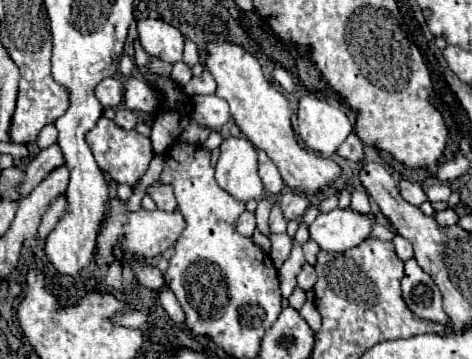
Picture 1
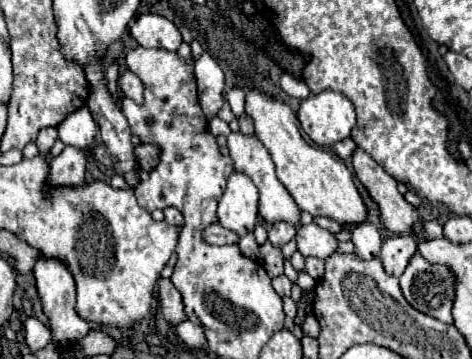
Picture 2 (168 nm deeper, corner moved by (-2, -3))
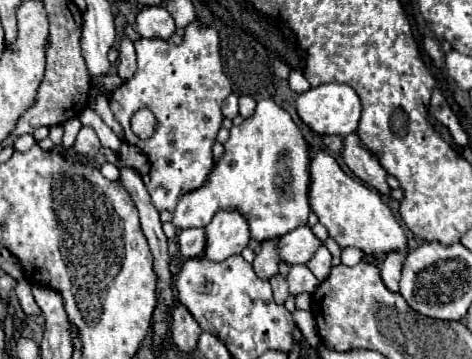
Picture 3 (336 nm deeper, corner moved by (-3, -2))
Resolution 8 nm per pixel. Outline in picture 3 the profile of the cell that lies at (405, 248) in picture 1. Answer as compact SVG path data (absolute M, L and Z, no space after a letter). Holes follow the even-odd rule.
M390 253L382 261L382 265L380 265L382 281L394 293L398 291L398 283L400 283L400 267L402 267L402 261L404 261L404 255L402 253Z

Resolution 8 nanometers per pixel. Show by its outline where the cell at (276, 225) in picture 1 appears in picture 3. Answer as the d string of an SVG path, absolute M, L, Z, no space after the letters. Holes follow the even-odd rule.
M274 275L270 279L270 285L272 285L272 291L274 291L274 301L284 305L286 299L288 299L288 283L286 283L286 279L282 275Z

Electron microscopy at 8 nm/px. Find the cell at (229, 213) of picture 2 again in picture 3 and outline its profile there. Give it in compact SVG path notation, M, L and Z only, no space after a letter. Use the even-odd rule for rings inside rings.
M218 211L212 223L206 227L206 251L202 257L212 263L224 261L232 255L242 253L250 241L250 231L244 215L238 211Z

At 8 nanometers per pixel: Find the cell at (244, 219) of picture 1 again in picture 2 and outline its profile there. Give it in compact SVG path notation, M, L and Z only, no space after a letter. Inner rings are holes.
M211 224L205 230L203 238L209 244L237 244L239 242L239 236L235 232L229 232L227 228L221 228L221 224Z

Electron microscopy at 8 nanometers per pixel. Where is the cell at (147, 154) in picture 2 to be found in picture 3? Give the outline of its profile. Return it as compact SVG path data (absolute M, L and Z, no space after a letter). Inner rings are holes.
M124 141L118 155L122 155L122 159L126 159L126 163L130 163L130 167L134 167L140 175L146 175L150 171L148 157L136 145L130 145L130 143Z

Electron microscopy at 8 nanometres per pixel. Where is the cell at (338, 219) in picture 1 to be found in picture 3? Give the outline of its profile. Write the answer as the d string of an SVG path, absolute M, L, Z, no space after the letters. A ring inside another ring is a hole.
M308 225L298 227L282 237L276 239L276 249L280 255L280 261L288 265L304 265L308 259L316 253L320 241L314 237Z

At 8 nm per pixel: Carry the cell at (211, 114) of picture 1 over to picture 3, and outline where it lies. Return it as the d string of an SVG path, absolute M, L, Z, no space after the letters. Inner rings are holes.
M234 93L224 101L222 113L224 113L224 117L228 117L228 119L234 119L234 117L238 115L238 97L236 97Z

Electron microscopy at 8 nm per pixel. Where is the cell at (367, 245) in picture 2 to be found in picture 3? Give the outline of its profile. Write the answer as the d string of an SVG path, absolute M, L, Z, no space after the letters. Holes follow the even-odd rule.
M348 247L348 249L344 249L344 251L342 251L342 263L344 263L344 265L348 265L348 267L358 265L362 259L364 259L364 253L362 253L362 251L358 251L356 247Z

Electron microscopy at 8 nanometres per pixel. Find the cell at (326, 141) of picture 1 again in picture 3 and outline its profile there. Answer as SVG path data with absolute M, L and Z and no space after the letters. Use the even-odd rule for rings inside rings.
M328 83L328 85L318 85L312 87L310 91L302 93L296 99L296 111L300 115L300 119L318 135L348 135L354 133L358 129L358 121L360 121L360 97L358 93L350 87L350 85L340 85L340 83Z

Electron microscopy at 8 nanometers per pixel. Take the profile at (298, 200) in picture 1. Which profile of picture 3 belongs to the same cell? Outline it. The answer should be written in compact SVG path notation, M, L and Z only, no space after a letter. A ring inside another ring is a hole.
M270 239L270 241L264 241L262 243L260 253L252 261L252 267L254 267L254 273L260 279L266 279L268 281L270 275L276 275L278 273L278 263L280 263L280 257L278 257L278 251L276 251L276 241Z

